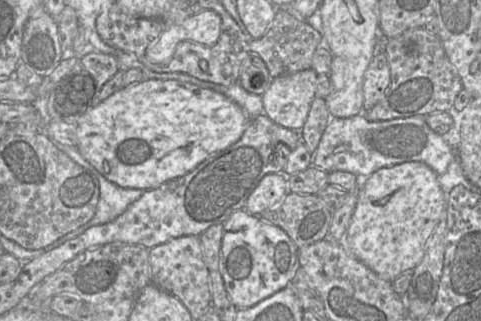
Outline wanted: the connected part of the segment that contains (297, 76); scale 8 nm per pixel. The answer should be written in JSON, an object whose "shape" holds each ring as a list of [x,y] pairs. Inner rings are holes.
{"shape":[[[313,69],[298,71],[273,78],[270,87],[262,95],[264,113],[273,122],[285,128],[300,131],[315,98],[318,73]]]}

